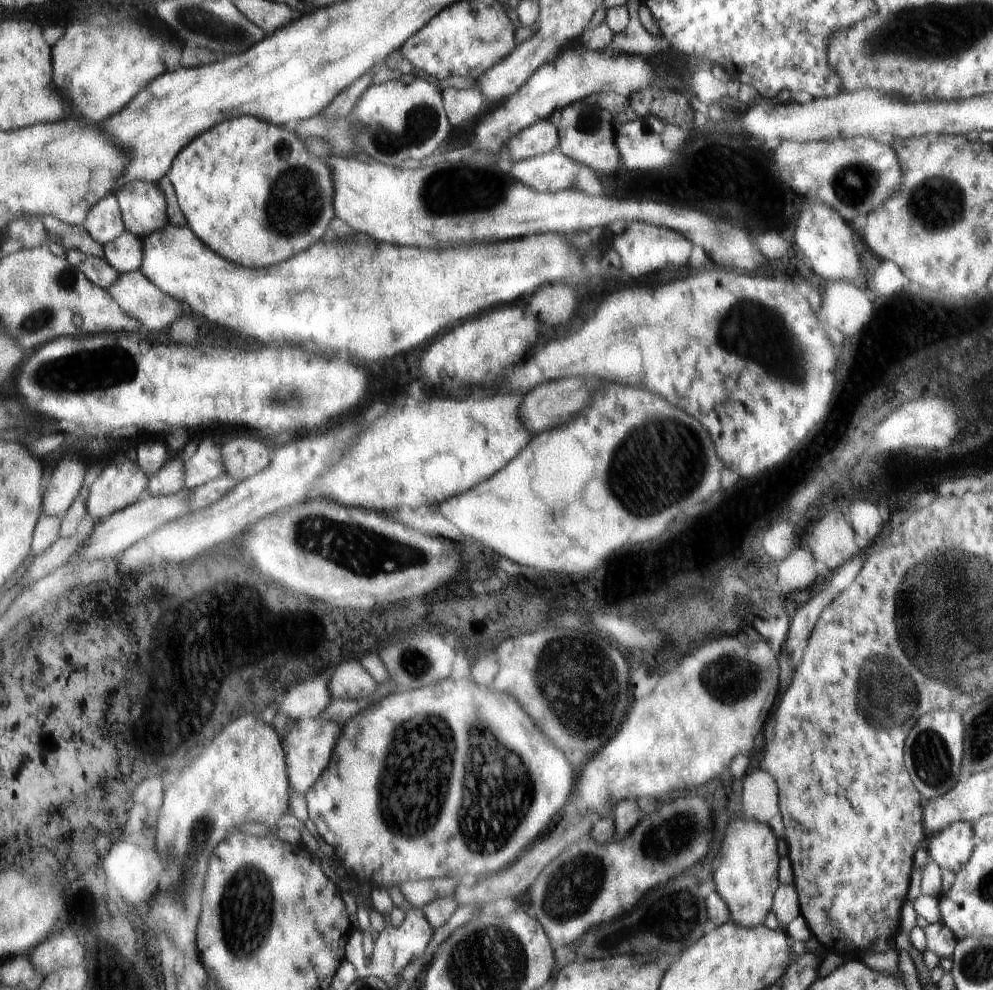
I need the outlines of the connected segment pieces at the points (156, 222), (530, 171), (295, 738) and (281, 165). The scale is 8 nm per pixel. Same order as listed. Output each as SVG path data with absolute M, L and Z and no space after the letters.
M136 181L116 192L128 231L147 237L170 223L169 204L159 183Z
M558 150L514 160L508 175L535 191L558 192L571 188L578 165Z
M320 718L310 719L310 722L304 721L303 723L288 720L283 741L288 744L285 761L290 789L306 794L316 784L321 774L330 765L334 756L334 748L341 734L342 726L332 721L324 721Z
M252 116L226 120L222 126L216 126L194 140L182 152L182 158L177 158L169 176L191 229L208 246L218 250L218 254L248 268L272 266L308 249L324 236L335 213L332 196L335 196L336 188L332 186L333 172L328 162L310 155L304 140L296 133Z

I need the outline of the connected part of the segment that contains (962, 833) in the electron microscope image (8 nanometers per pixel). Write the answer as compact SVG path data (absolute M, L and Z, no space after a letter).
M970 821L955 822L938 834L928 838L927 852L938 866L960 872L972 857L974 842L972 842L972 824Z

